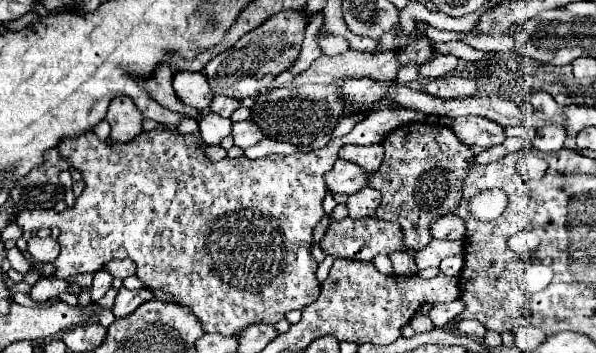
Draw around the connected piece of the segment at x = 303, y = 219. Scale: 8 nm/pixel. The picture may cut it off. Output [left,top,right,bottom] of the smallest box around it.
[17,106,425,334]

